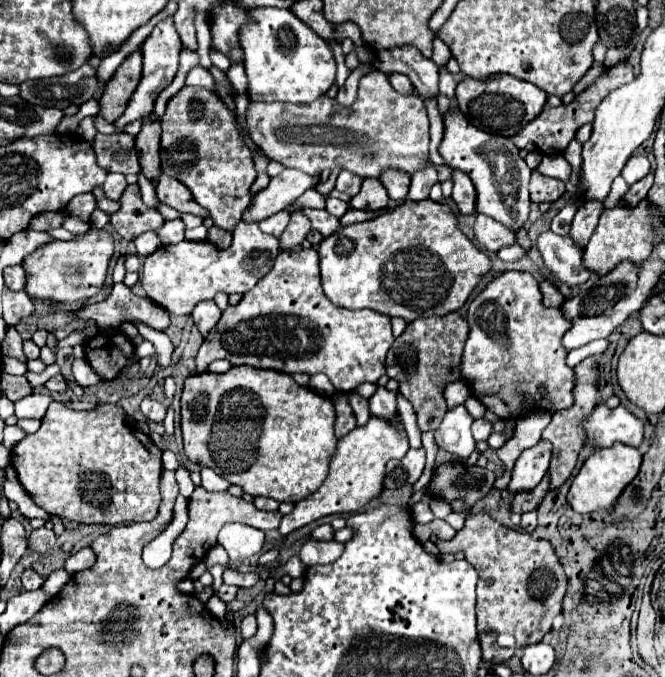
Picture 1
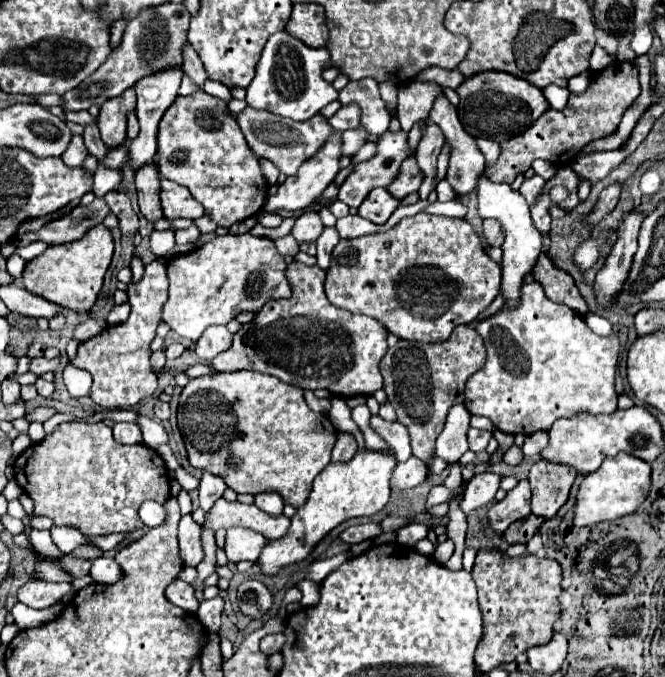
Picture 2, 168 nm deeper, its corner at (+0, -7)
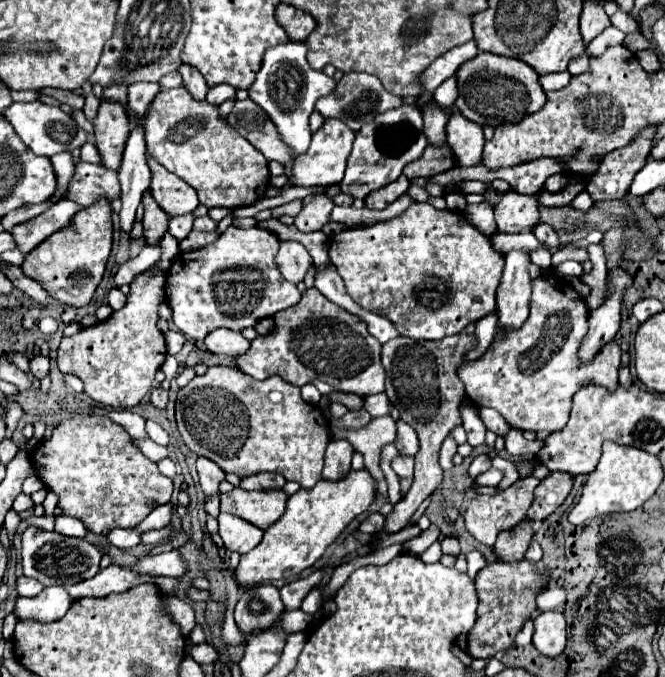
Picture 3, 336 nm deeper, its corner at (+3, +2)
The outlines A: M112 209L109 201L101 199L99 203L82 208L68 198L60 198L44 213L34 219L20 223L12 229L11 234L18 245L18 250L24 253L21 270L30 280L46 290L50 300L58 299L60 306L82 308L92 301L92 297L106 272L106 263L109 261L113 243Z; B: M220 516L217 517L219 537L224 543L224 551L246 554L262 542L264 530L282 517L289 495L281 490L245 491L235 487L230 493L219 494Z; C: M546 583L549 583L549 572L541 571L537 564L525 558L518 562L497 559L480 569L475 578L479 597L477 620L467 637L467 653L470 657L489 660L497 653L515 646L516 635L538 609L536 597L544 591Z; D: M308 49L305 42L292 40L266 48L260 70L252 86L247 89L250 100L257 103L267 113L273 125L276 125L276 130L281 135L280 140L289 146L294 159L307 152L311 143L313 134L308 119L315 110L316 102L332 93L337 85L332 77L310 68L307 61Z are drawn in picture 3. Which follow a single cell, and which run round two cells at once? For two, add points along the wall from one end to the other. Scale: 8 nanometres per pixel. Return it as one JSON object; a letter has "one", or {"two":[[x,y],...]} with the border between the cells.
{"A":{"two":[[83,208],[80,208],[73,215],[67,226],[44,238],[25,255]]},"B":{"two":[[220,512],[235,514],[256,524],[263,530]]},"C":"one","D":"one"}

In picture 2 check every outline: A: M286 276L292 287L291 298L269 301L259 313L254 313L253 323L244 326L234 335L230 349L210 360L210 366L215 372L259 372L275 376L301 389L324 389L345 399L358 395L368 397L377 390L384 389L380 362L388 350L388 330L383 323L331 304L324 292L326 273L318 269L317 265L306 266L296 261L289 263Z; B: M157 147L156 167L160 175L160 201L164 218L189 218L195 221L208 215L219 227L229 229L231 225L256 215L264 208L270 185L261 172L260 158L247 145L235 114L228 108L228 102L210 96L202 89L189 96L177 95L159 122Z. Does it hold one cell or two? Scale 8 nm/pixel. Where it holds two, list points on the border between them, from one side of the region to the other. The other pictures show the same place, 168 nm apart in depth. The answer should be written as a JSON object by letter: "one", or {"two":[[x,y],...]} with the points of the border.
{"A":"one","B":{"two":[[160,177],[171,179],[183,185],[206,214]]}}

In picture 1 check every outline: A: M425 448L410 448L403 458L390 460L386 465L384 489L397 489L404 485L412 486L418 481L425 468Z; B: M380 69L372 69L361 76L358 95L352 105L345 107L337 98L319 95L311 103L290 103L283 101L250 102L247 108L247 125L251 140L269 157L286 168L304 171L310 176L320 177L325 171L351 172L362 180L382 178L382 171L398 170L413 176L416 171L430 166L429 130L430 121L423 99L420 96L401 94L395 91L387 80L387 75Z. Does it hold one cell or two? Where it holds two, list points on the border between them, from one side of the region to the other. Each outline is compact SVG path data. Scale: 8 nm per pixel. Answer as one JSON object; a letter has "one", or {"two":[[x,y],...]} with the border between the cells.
{"A":"one","B":"one"}

